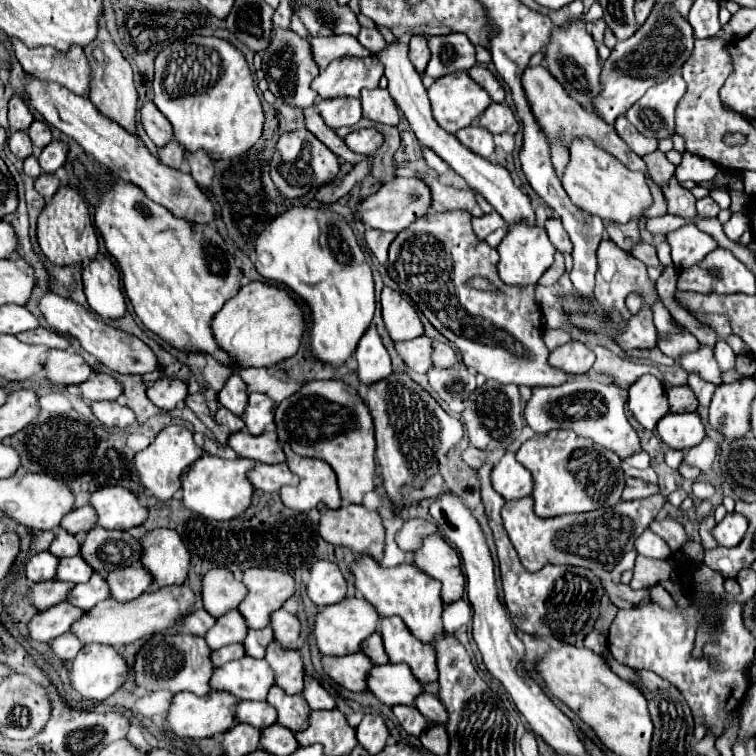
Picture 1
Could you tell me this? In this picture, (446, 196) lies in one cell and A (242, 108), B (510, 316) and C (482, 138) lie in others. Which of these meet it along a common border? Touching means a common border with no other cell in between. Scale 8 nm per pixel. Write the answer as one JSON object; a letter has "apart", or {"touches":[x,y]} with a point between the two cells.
{"A":"apart","B":{"touches":[454,210]},"C":"apart"}

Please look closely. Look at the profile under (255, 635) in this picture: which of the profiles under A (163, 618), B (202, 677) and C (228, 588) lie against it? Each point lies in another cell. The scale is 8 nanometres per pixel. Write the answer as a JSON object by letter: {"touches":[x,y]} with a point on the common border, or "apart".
{"A":"apart","B":"apart","C":"apart"}

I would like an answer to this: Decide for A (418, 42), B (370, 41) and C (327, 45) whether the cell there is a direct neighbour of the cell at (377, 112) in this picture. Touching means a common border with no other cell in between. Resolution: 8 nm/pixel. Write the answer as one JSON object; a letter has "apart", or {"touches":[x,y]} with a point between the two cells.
{"A":"apart","B":"apart","C":"apart"}

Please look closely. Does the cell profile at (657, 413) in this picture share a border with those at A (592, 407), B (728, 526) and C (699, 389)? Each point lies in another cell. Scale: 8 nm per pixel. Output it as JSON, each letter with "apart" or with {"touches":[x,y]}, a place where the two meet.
{"A":{"touches":[626,400]},"B":"apart","C":"apart"}

